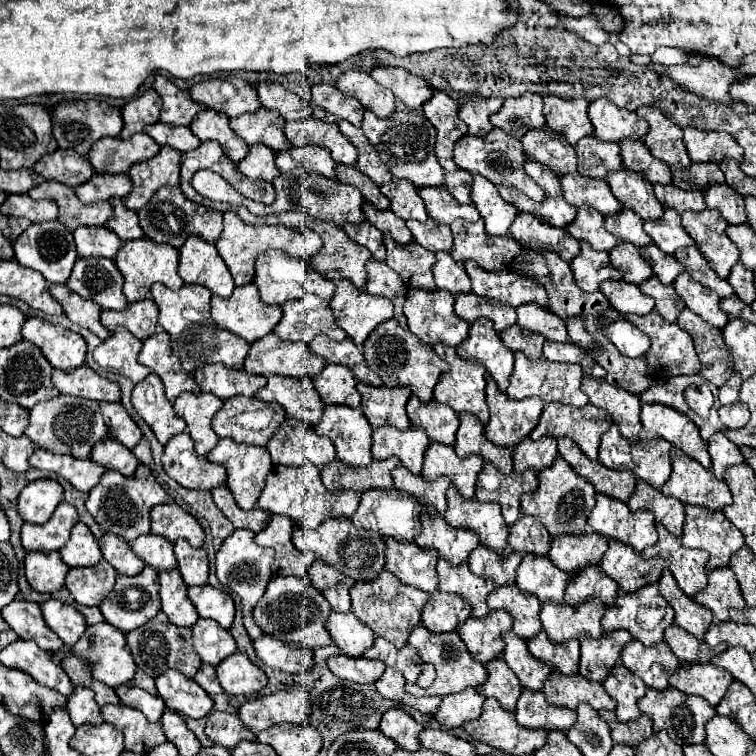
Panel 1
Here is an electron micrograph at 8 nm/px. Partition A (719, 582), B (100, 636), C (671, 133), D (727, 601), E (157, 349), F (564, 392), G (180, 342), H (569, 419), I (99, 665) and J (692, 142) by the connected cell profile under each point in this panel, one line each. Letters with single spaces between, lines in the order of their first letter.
A D
B I
C
E
F
G
H
J

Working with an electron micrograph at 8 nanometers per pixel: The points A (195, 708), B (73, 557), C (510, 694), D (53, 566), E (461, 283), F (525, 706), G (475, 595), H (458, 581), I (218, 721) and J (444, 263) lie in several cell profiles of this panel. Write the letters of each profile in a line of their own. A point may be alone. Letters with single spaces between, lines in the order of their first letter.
A
B
C
D
E J
F
G H
I

